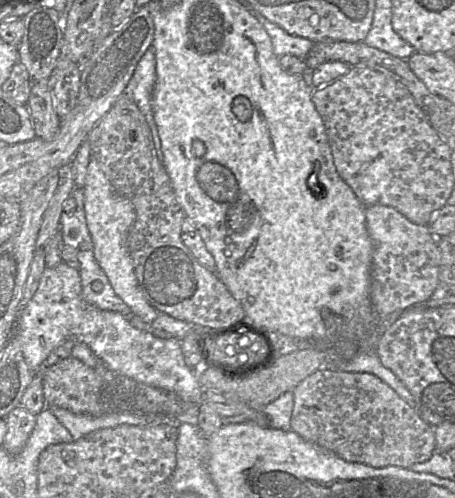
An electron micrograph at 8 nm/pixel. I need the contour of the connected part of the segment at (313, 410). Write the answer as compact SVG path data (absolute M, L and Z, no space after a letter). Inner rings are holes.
M323 367L301 381L292 392L291 430L346 461L375 468L409 468L427 461L436 451L434 427L373 374Z

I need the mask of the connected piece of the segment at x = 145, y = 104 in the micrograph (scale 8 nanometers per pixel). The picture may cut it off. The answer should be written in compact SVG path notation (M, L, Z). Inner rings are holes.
M151 45L138 62L133 76L124 90L124 94L137 105L144 115L150 130L154 134L158 134L152 107L152 95L156 82L155 68L155 50Z

